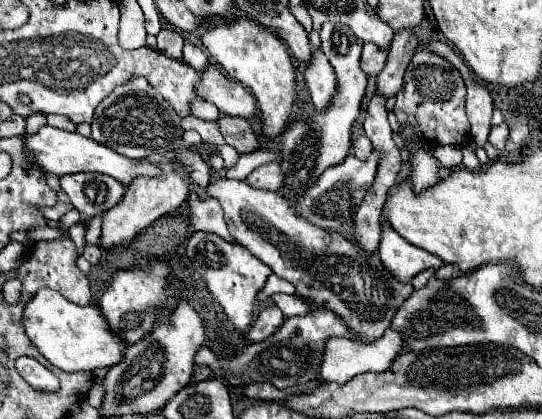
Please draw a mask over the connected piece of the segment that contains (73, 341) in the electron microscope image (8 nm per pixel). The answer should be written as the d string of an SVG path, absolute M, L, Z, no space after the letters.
M41 288L25 306L23 328L33 346L57 368L65 372L81 372L95 368L111 368L123 356L123 342L109 332L97 306L77 306L55 290Z

